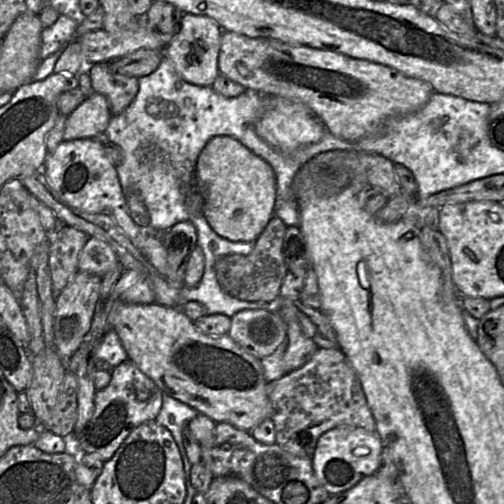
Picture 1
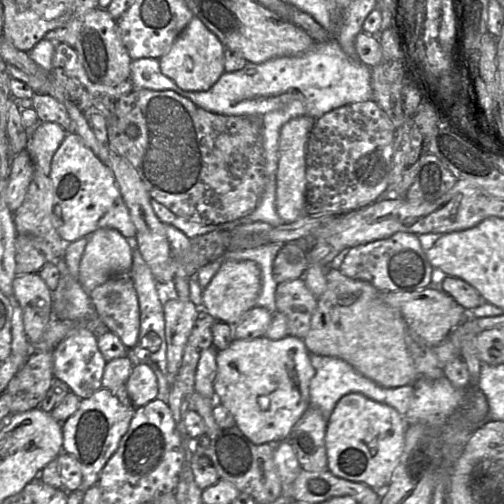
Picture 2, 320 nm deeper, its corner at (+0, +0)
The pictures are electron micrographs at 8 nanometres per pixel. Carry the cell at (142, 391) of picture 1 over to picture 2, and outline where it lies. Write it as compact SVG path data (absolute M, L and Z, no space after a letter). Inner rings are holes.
M126 384L116 388L100 388L81 400L77 411L62 425L63 451L80 465L82 483L79 490L85 493L98 483L100 473L115 453L122 436L128 430L136 407L132 403Z

